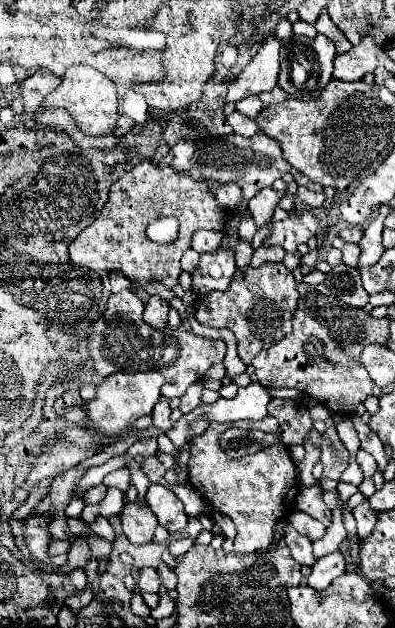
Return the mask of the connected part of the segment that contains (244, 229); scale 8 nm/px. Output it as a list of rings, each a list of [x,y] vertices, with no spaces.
[[[257,132],[251,138],[243,138],[237,134],[229,134],[229,136],[215,136],[215,138],[199,138],[199,140],[187,140],[187,138],[179,138],[179,142],[171,148],[171,156],[173,160],[169,162],[169,166],[175,172],[189,172],[195,180],[205,180],[205,182],[219,182],[219,184],[237,184],[243,190],[243,198],[239,202],[239,210],[241,210],[241,226],[239,226],[239,234],[243,234],[243,238],[251,238],[257,232],[257,226],[251,218],[251,214],[247,214],[245,210],[249,206],[245,206],[255,194],[261,192],[261,174],[273,174],[269,180],[273,184],[273,180],[277,180],[279,174],[279,160],[281,160],[281,148],[279,144]]]

